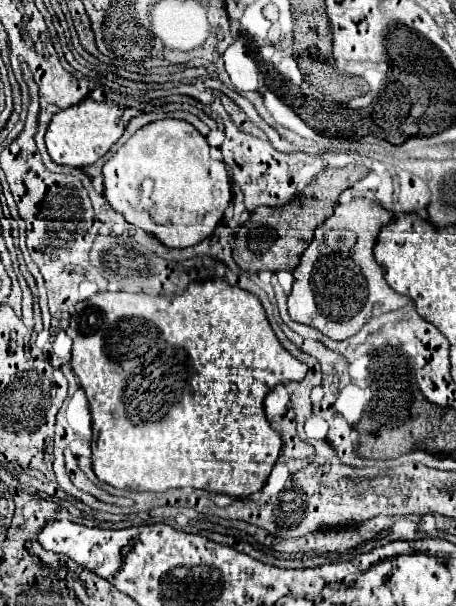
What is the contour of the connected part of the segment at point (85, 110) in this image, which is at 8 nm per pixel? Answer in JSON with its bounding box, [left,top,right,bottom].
[46,99,124,169]

